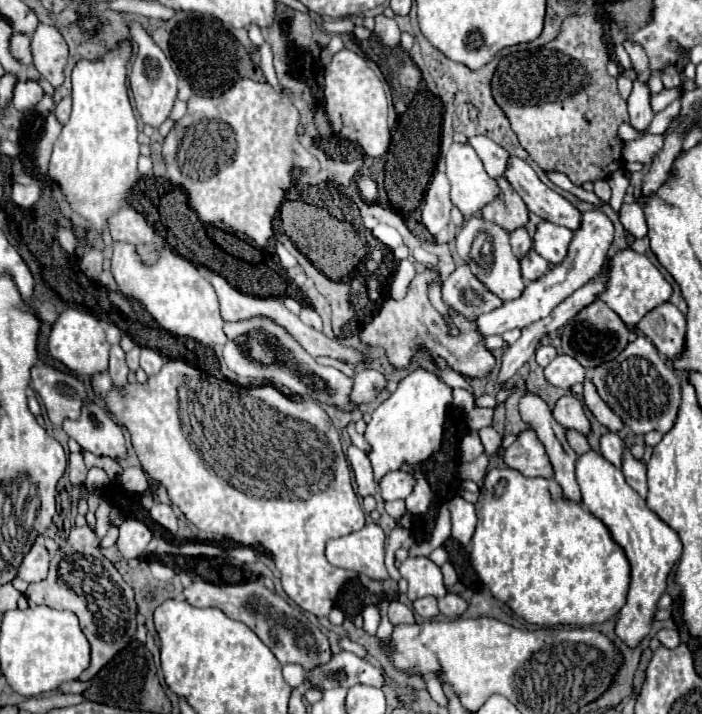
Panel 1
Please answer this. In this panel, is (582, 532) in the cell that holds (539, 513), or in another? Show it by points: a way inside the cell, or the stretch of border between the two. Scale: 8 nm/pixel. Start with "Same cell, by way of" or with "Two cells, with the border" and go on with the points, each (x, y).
Same cell, by way of (556, 532)

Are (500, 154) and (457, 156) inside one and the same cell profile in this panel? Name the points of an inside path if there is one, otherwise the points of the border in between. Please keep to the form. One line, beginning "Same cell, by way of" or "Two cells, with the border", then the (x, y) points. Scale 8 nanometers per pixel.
Two cells, with the border (467, 144), (474, 149), (480, 161), (482, 161), (486, 173), (490, 177), (495, 178)

